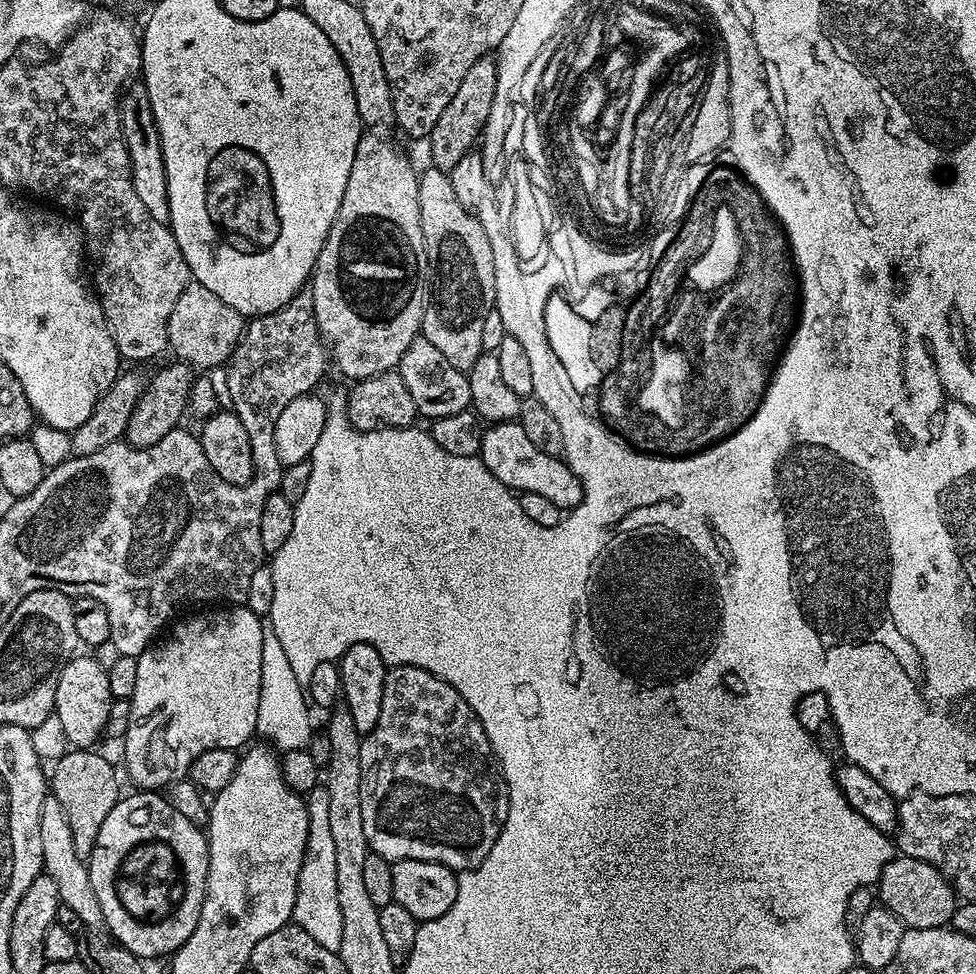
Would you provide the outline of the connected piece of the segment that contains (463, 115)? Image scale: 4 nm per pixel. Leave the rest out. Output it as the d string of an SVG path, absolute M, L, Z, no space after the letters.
M485 58L470 66L470 71L467 72L466 78L462 78L454 98L450 98L450 106L442 110L442 118L438 118L431 136L427 137L428 152L432 155L431 167L437 168L439 172L451 173L452 168L462 162L464 155L473 151L490 118L490 106L494 103L497 86L498 70L495 59Z

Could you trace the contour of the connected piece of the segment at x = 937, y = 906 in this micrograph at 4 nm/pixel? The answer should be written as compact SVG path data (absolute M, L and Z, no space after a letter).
M899 854L882 870L878 881L878 900L903 922L905 929L942 928L952 923L958 897L952 883L934 866L918 858Z

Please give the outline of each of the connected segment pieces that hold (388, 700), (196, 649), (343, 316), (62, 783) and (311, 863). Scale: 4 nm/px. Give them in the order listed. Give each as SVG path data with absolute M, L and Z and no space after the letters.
M398 666L388 668L386 682L382 690L382 714L378 714L378 726L370 730L360 741L360 773L362 774L362 830L366 830L366 842L369 849L378 853L389 862L397 860L425 860L438 862L442 866L455 870L457 873L477 868L484 861L486 854L494 846L502 826L506 822L506 814L510 810L510 786L505 781L503 771L492 753L492 744L486 738L486 730L482 722L474 714L474 710L442 678L422 670L418 666Z
M220 606L205 612L208 612L205 616L182 621L173 630L172 640L161 639L136 657L138 679L122 744L124 768L137 789L167 789L191 773L198 754L215 748L240 750L251 736L257 735L258 694L262 686L262 619L246 606Z
M364 134L361 135L360 141L358 142L358 150L354 150L354 166L350 166L350 178L346 178L346 194L342 194L342 206L338 206L338 214L334 218L334 222L330 226L330 234L326 234L326 242L322 246L322 250L318 254L316 259L316 269L312 271L310 277L310 291L312 294L312 309L314 310L314 318L316 319L316 325L320 331L320 336L324 339L324 343L330 353L331 363L334 368L337 368L344 376L349 376L349 381L355 382L358 380L365 380L370 378L374 374L382 374L383 372L391 372L399 365L402 354L406 354L406 350L411 346L416 337L421 335L420 323L424 317L424 305L426 303L426 269L428 263L424 257L424 239L422 238L422 226L420 225L420 211L418 210L418 186L420 185L418 179L417 169L412 169L412 164L387 140L386 137L380 136L384 134Z
M69 750L66 755L55 761L50 772L50 795L58 798L62 811L66 814L66 822L70 822L70 834L74 838L74 854L87 861L94 850L94 842L98 842L98 830L102 830L102 822L110 815L110 810L122 799L120 780L116 777L116 768L96 750Z
M327 790L307 793L308 805L308 841L302 870L298 874L298 894L294 902L292 920L318 946L332 948L334 944L334 926L342 922L342 910L338 907L338 873L336 873L336 851L334 837L330 831L330 794Z

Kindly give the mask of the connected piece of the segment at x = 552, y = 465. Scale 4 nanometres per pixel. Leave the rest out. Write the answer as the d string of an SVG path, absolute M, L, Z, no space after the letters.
M519 422L488 424L483 433L480 461L484 463L486 470L490 470L490 474L494 474L494 478L498 478L498 482L504 484L505 488L516 494L529 492L545 496L561 510L577 508L582 502L584 497L582 482L574 474L567 459L538 450L538 446L534 446L534 442L526 438L526 430L522 430Z

